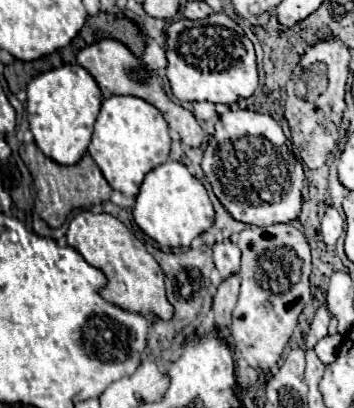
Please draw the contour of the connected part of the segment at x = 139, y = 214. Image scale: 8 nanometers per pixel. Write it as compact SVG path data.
M167 160L145 176L135 200L133 218L149 238L159 242L159 246L187 248L193 238L213 226L215 210L205 186L191 176L181 162Z

